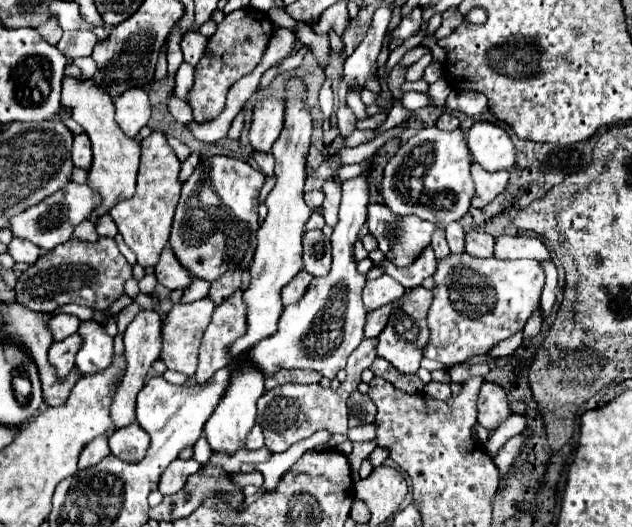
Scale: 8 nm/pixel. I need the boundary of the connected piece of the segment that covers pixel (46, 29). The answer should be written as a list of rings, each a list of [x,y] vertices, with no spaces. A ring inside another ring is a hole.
[[[50,18],[46,24],[42,24],[42,26],[38,26],[38,32],[40,32],[40,36],[46,40],[46,42],[50,42],[50,44],[58,44],[60,42],[60,38],[62,38],[62,28],[58,26],[58,22],[56,22],[56,18]]]

